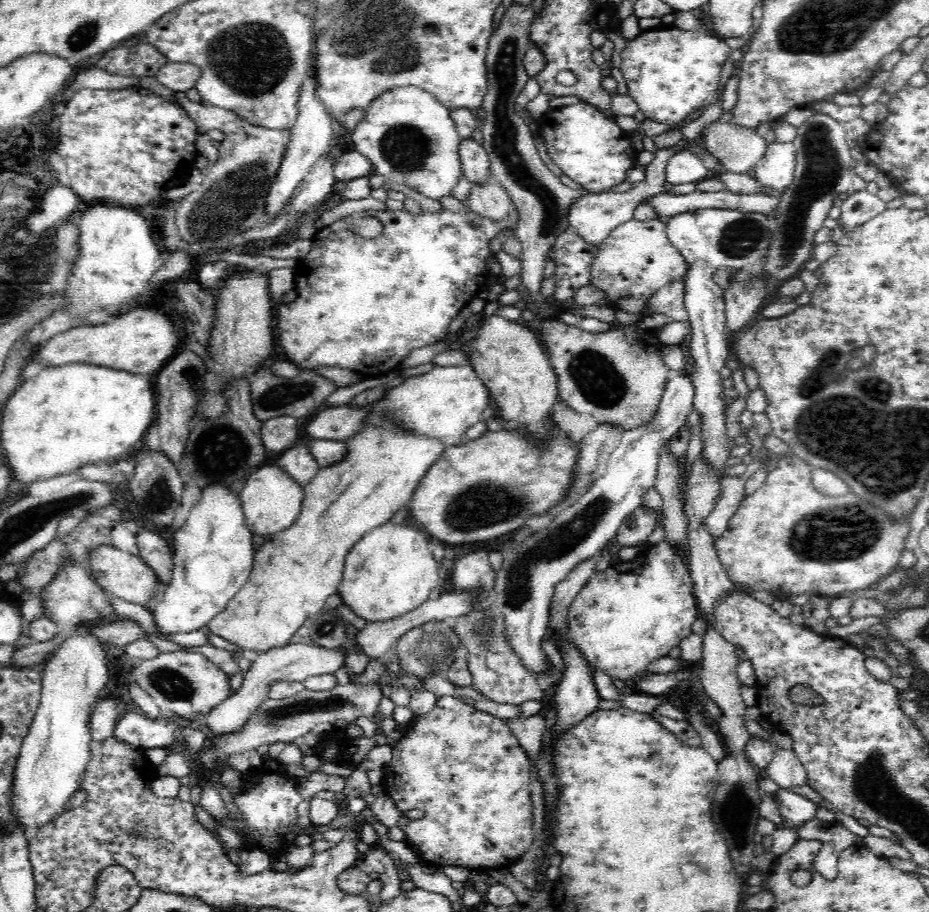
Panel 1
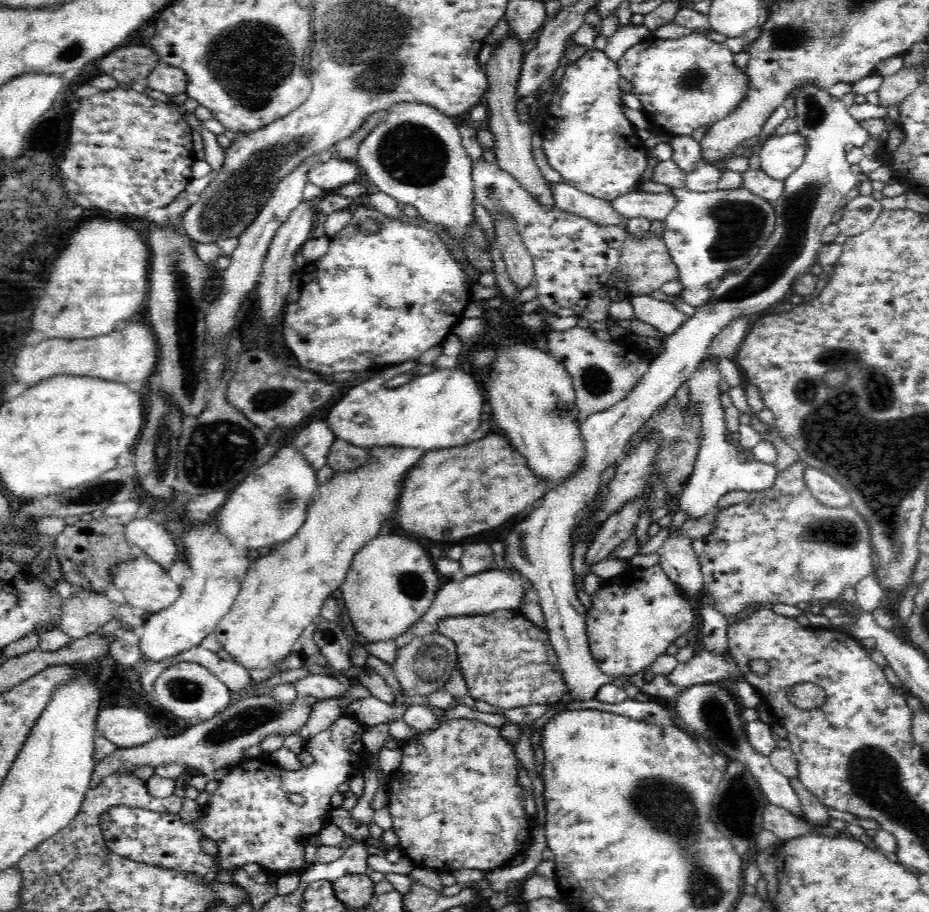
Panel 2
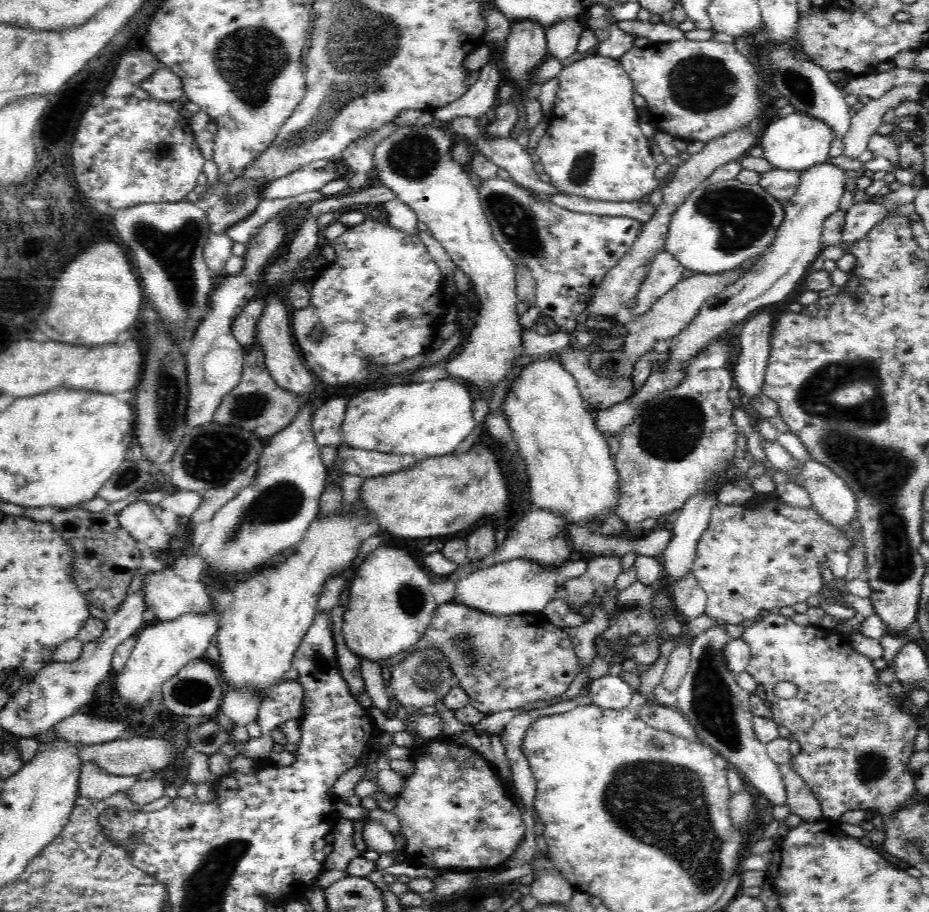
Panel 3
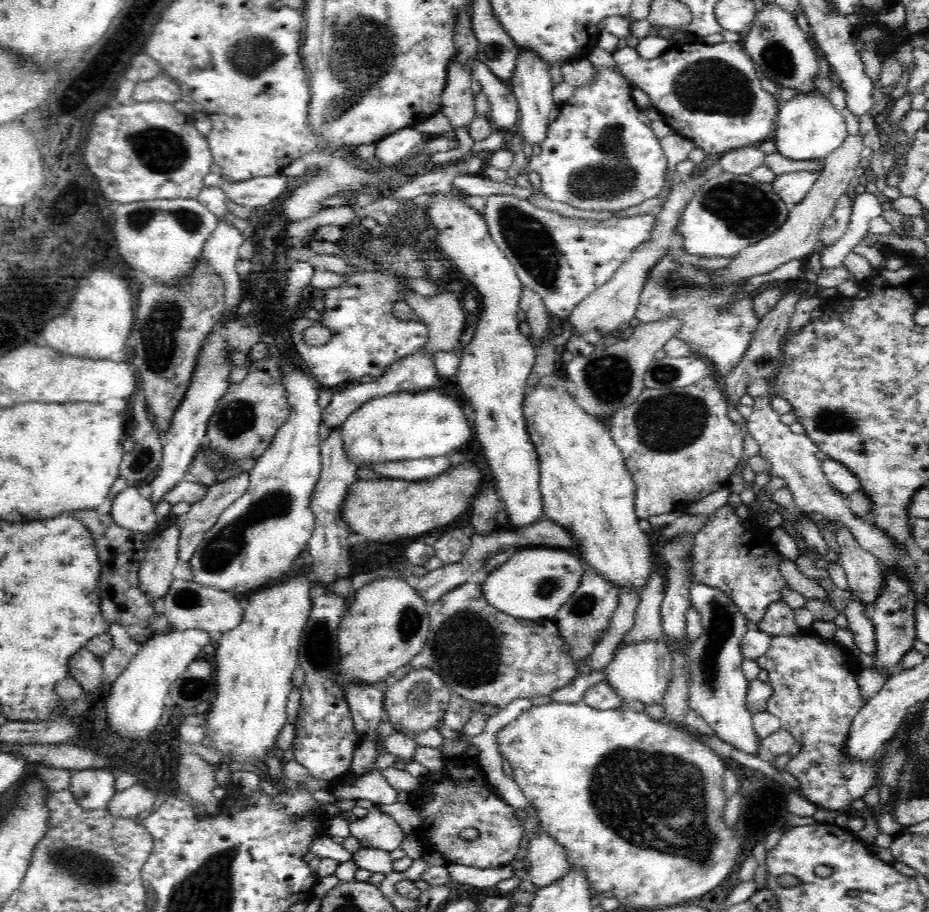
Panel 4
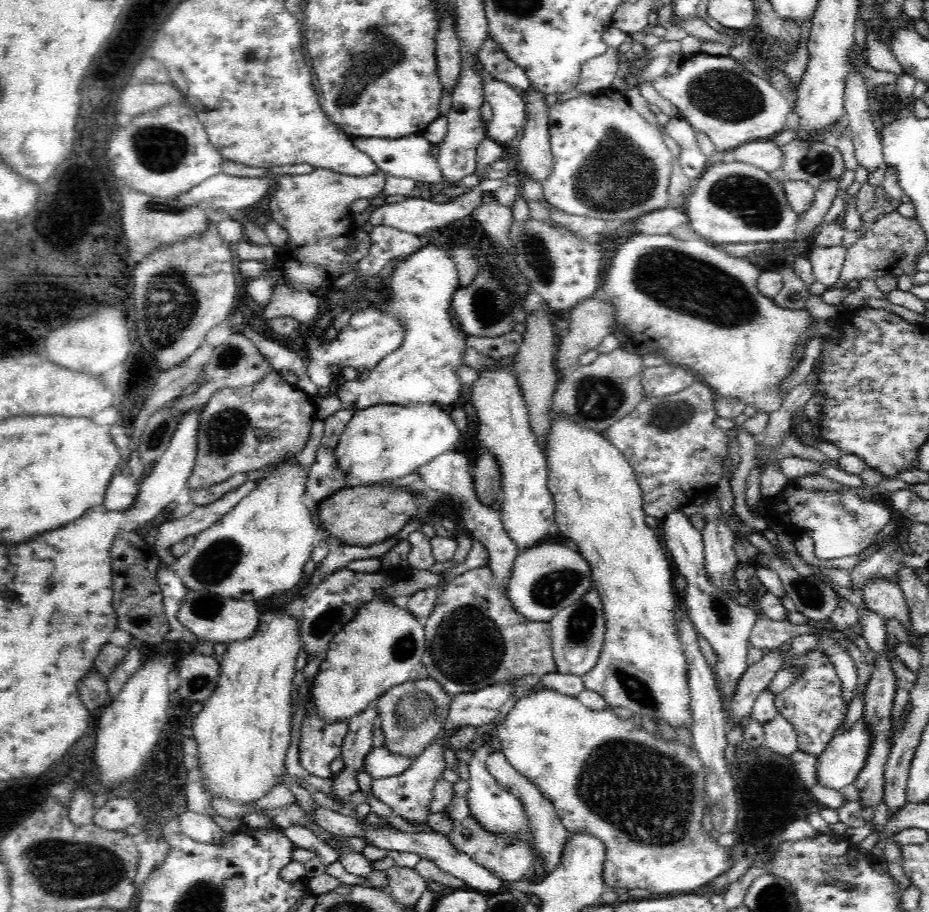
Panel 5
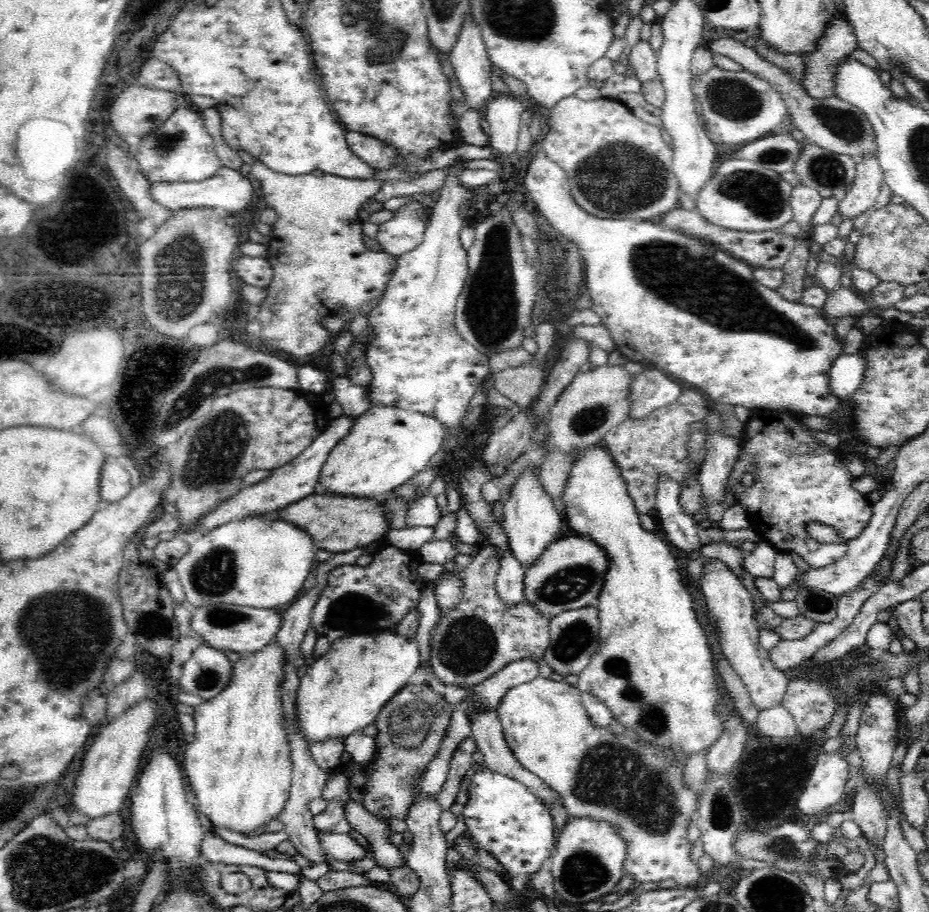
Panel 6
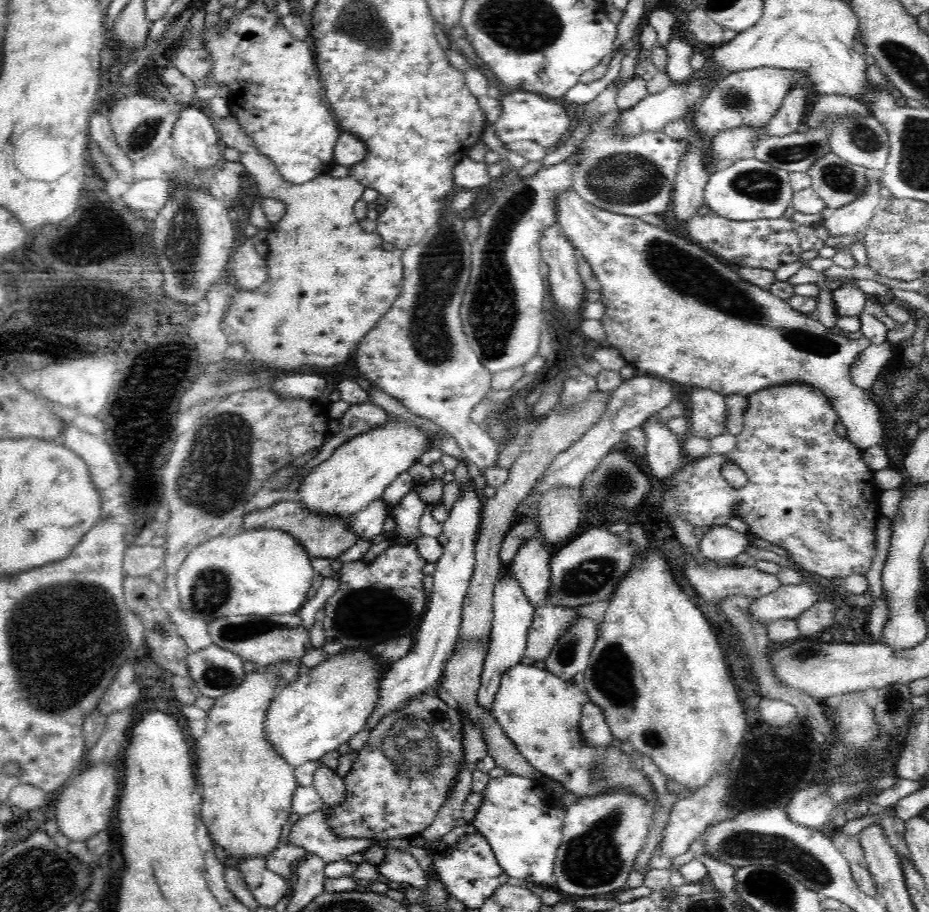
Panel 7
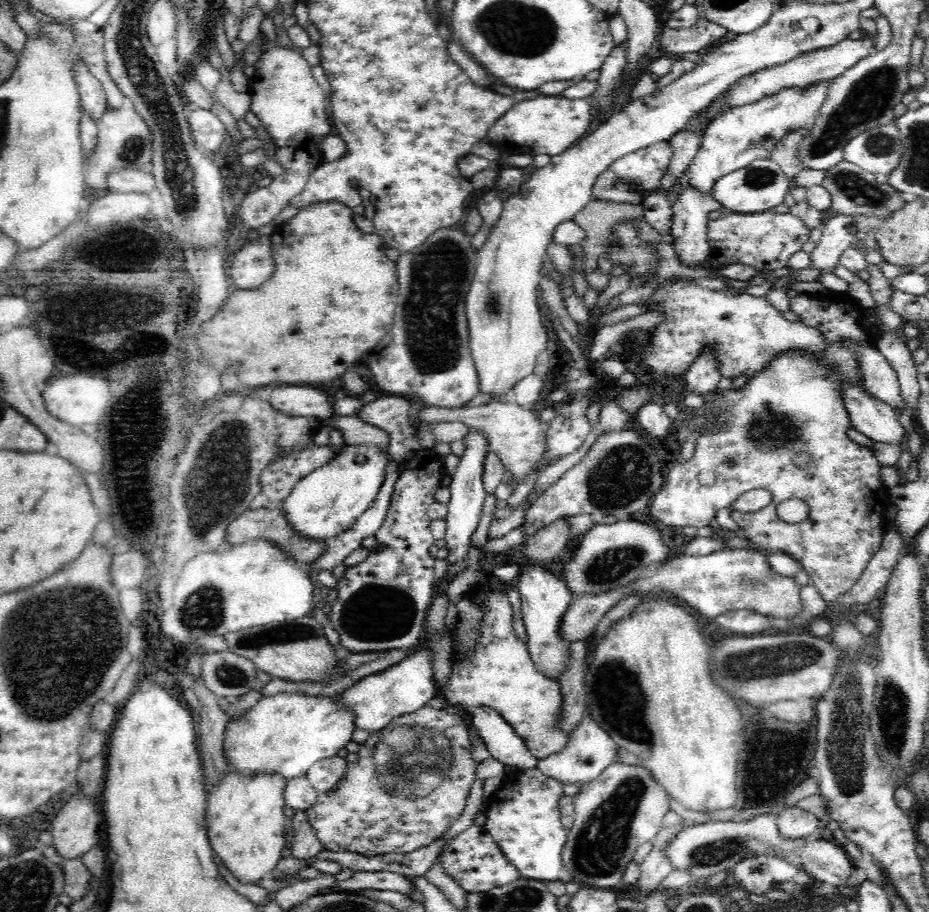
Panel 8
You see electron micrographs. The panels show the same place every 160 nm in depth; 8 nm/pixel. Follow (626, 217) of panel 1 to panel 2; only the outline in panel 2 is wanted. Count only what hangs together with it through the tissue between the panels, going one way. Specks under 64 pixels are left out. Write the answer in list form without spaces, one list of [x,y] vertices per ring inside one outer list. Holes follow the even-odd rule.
[[[553,182],[549,184],[549,189],[554,195],[556,207],[566,212],[582,215],[598,225],[626,225],[629,221],[628,218],[620,216],[615,211],[612,202],[595,198],[572,185]]]

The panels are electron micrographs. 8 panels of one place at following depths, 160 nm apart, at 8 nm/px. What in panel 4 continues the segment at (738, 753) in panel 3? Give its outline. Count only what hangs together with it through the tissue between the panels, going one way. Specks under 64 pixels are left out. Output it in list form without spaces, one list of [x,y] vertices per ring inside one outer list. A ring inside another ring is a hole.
[[[691,572],[689,599],[701,616],[702,634],[690,642],[691,682],[688,688],[688,708],[701,715],[715,730],[715,734],[746,754],[758,757],[760,738],[756,734],[752,713],[748,712],[747,692],[749,682],[742,672],[742,638],[749,631],[748,619],[740,608],[732,602],[728,594],[696,581]]]

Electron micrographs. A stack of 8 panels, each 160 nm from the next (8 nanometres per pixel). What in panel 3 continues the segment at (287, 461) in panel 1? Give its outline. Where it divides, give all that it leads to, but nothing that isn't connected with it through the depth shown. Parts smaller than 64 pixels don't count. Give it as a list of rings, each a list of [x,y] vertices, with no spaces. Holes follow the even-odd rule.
[[[337,397],[327,400],[315,410],[312,431],[318,447],[335,446],[343,442],[342,428],[350,398]]]

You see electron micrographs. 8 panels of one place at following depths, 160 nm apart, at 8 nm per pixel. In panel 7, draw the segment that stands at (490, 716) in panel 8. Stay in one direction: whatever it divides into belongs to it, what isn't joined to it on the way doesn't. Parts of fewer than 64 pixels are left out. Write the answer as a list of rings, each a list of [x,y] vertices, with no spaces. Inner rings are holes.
[[[505,569],[502,577],[494,586],[493,620],[489,638],[489,648],[486,653],[481,686],[477,692],[477,701],[482,708],[491,710],[502,674],[511,666],[522,663],[526,654],[527,634],[532,626],[535,607],[526,598],[519,582],[513,577],[511,571]]]

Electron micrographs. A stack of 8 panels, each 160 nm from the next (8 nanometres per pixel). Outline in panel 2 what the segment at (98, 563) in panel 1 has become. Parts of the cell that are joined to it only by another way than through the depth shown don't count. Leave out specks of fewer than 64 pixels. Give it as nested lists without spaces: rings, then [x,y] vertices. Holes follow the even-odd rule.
[[[148,556],[133,557],[132,560],[116,564],[112,569],[114,569],[114,572],[112,572],[113,586],[122,591],[131,607],[144,615],[156,614],[156,612],[166,610],[182,594],[182,585],[172,581],[170,573]]]

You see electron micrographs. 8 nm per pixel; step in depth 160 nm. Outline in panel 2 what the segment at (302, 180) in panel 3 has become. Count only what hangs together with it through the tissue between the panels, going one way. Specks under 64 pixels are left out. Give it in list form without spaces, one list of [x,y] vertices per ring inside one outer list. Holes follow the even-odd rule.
[[[332,157],[328,162],[319,162],[307,172],[307,182],[325,191],[335,190],[362,178],[358,161]]]

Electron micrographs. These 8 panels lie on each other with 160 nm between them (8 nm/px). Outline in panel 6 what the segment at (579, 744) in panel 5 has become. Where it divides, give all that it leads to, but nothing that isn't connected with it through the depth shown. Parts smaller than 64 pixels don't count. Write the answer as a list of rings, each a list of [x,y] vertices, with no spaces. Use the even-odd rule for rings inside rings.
[[[542,676],[507,690],[496,711],[503,726],[504,738],[518,758],[518,764],[536,774],[559,794],[569,818],[588,817],[618,825],[618,831],[628,845],[624,860],[625,874],[634,876],[635,886],[673,880],[678,887],[694,888],[702,873],[690,858],[693,844],[688,841],[686,833],[697,810],[697,793],[696,787],[684,785],[684,765],[662,748],[649,744],[644,747],[646,743],[624,733],[615,735],[610,728],[592,726],[581,698],[580,690],[568,683],[567,679],[556,682]]]

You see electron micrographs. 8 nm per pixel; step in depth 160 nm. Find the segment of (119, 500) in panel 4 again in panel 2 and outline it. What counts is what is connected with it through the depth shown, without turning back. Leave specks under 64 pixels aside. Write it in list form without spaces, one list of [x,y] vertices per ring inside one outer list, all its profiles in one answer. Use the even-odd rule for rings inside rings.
[[[148,516],[145,518],[134,517],[125,526],[125,537],[166,570],[178,557],[173,536],[163,525],[156,523]]]

